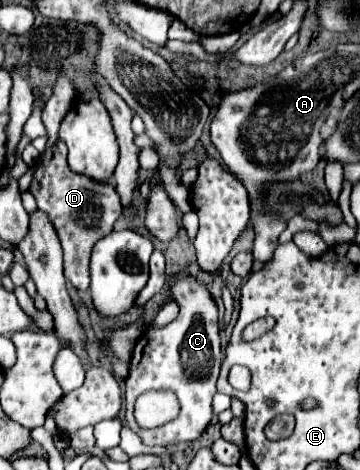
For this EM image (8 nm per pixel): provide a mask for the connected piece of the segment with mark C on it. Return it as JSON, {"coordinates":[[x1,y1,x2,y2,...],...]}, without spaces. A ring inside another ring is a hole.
{"coordinates":[[179,282,173,288,175,302,179,304,179,314,173,322,169,322,161,330,149,330,145,332,133,350,129,376,125,380,125,400,127,410,125,417,127,426,143,440,147,446,173,446,181,442,191,442,203,434,207,424,213,418,213,396,217,392,215,384,219,378,219,366,221,366,221,336,219,336,219,320,217,320,217,306,205,286,199,282],[169,388,177,394,181,404,181,414,157,428,157,430,141,430,135,424,134,408,135,398,147,390,161,390]]}

